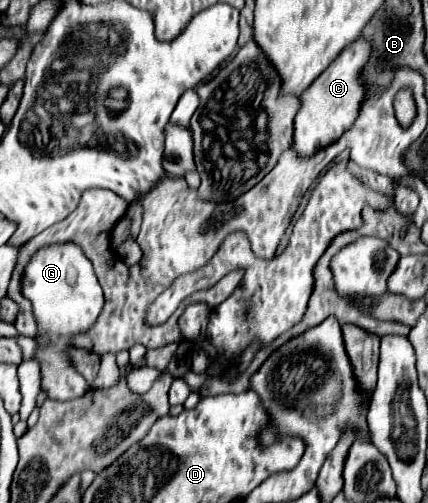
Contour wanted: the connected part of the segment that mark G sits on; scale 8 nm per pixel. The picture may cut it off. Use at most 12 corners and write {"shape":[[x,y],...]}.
{"shape":[[73,242],[31,256],[21,292],[37,322],[41,388],[89,390],[71,362],[105,298]]}

